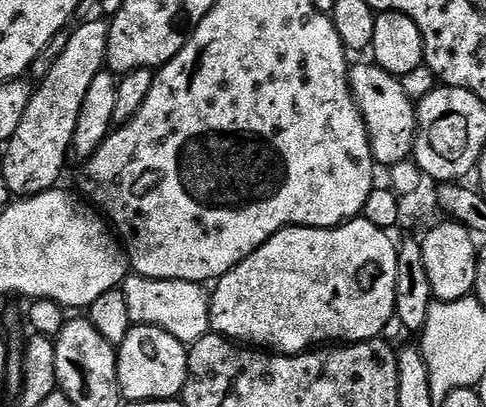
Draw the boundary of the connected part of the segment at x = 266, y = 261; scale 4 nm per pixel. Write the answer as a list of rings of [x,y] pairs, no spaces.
[[[365,218],[347,220],[337,228],[298,228],[289,226],[281,232],[275,232],[261,248],[251,252],[236,268],[230,269],[226,275],[215,281],[208,305],[208,323],[213,333],[228,337],[233,342],[243,342],[248,346],[259,346],[264,350],[275,350],[277,353],[294,356],[327,345],[329,342],[359,342],[374,340],[396,315],[396,253],[397,245],[392,245],[389,233],[385,229],[372,225]]]

